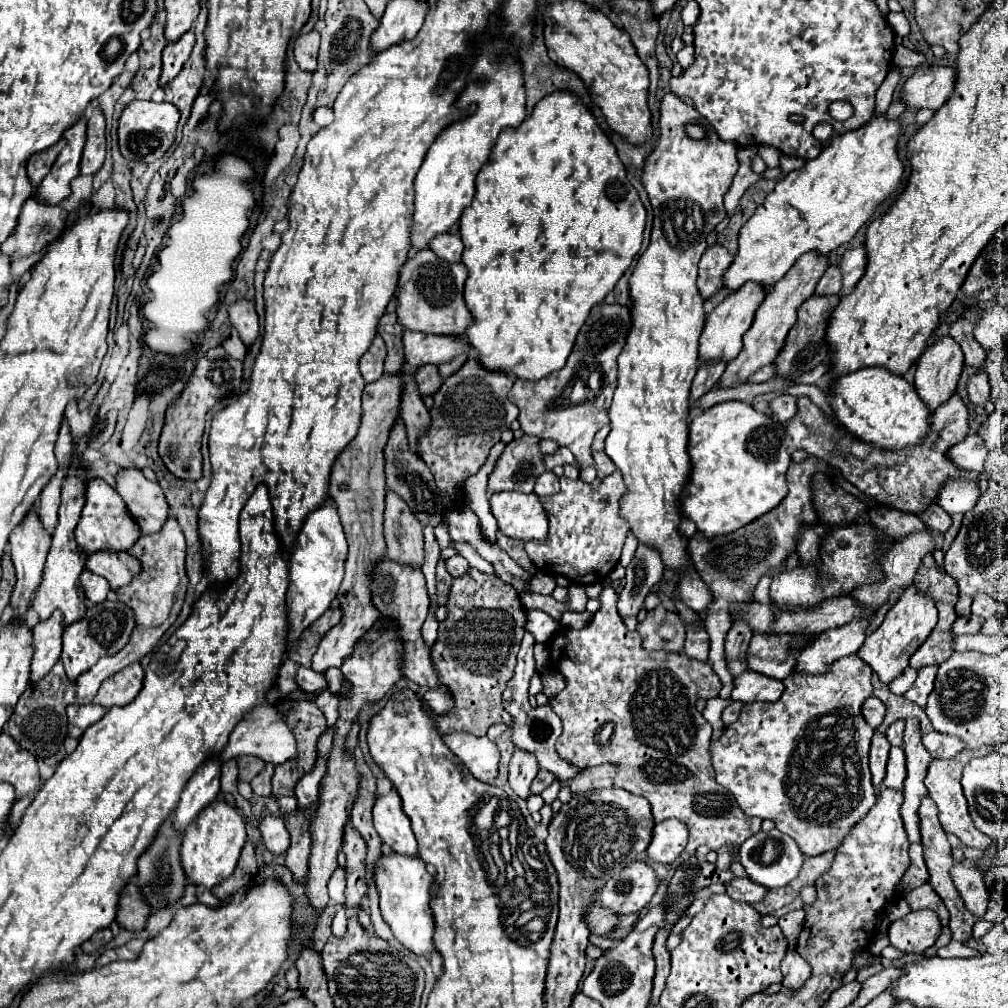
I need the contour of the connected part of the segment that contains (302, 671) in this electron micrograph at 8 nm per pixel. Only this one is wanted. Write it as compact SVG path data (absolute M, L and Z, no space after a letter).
M300 667L300 669L298 669L298 673L296 673L296 683L300 685L302 691L308 691L308 693L316 693L316 691L320 691L320 689L328 689L326 675L318 675L316 671L306 669L306 667Z

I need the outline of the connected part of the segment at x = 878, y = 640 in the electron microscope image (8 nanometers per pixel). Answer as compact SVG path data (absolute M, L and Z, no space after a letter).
M912 583L908 585L908 589L904 589L900 599L888 609L882 625L866 637L864 645L858 651L858 657L878 673L880 681L890 683L908 667L908 659L914 655L916 647L920 647L924 639L928 639L936 621L938 621L936 603L932 603L928 595L920 595L920 591L916 591L916 585Z

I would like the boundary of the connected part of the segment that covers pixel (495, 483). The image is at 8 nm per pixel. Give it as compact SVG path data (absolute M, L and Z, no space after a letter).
M520 437L508 443L500 455L490 479L490 491L524 491L532 493L538 475L544 471L542 453L538 449L538 437Z

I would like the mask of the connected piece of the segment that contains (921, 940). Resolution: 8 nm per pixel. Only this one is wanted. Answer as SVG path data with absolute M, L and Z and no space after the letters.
M930 909L910 911L906 917L890 923L890 945L902 953L924 953L940 937L940 919Z

